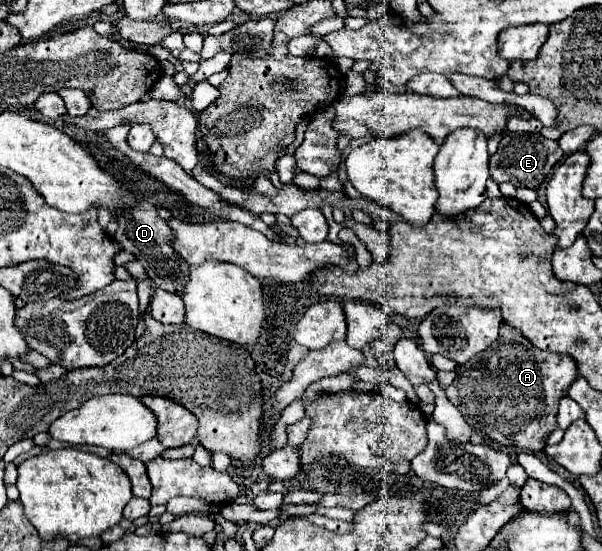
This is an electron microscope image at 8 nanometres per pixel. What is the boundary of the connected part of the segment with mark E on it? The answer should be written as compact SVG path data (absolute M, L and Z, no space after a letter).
M507 132L501 142L497 152L489 158L489 168L491 176L495 182L511 182L517 188L531 188L539 190L549 176L553 174L553 168L561 160L563 150L559 148L557 140L547 140L541 134L519 134L519 132Z

